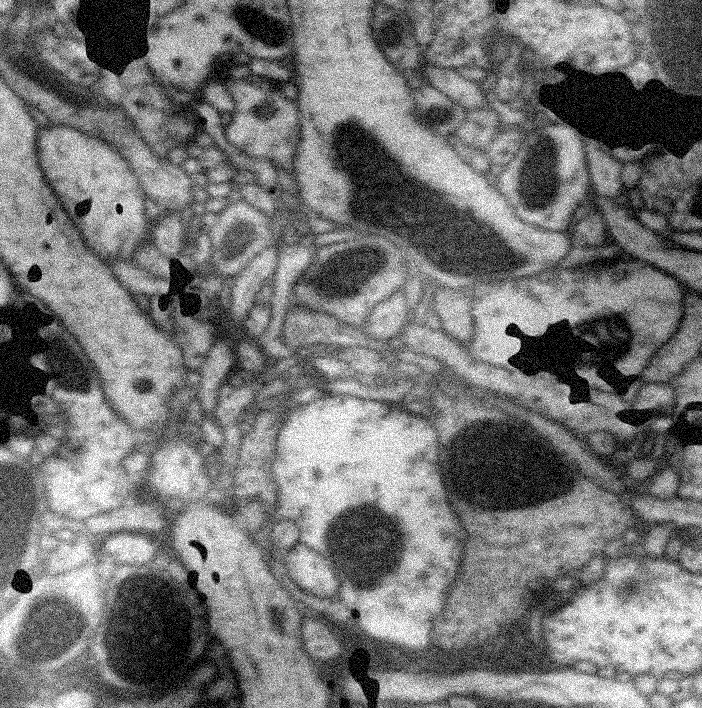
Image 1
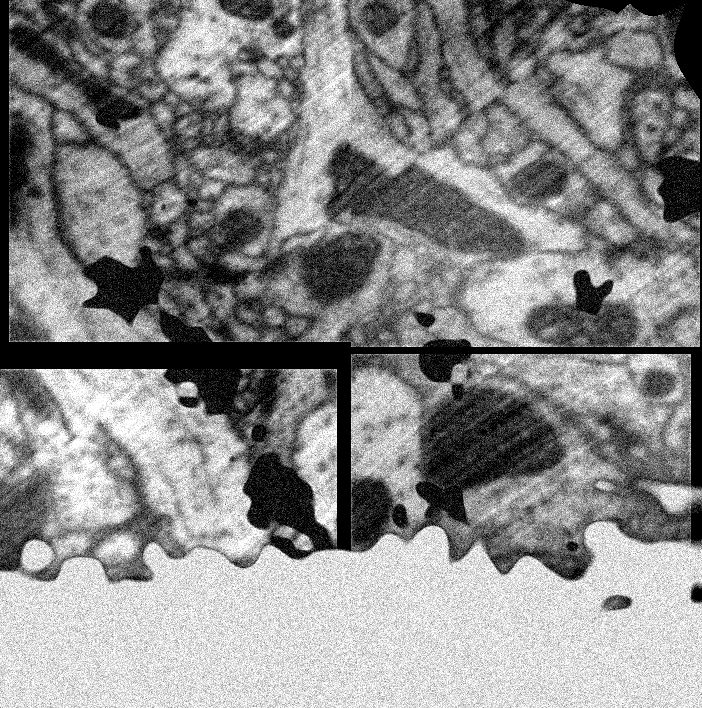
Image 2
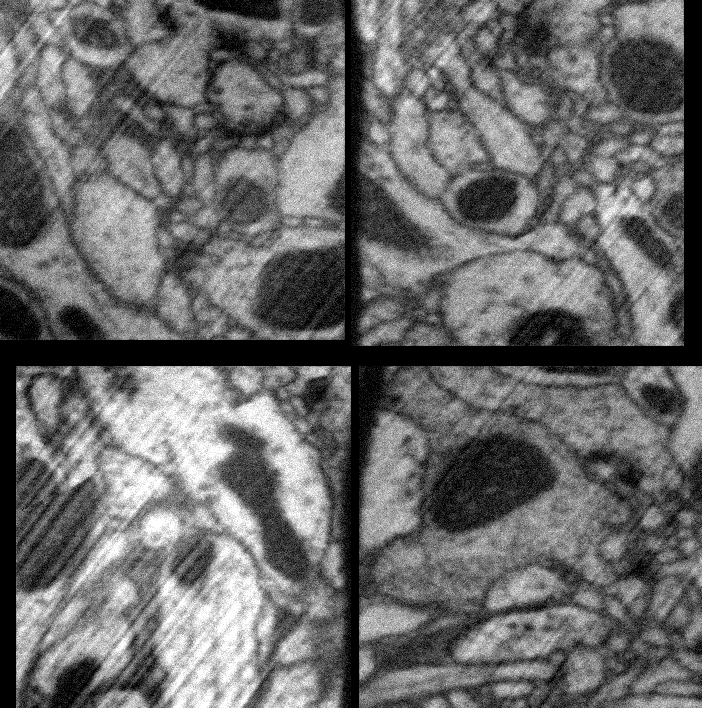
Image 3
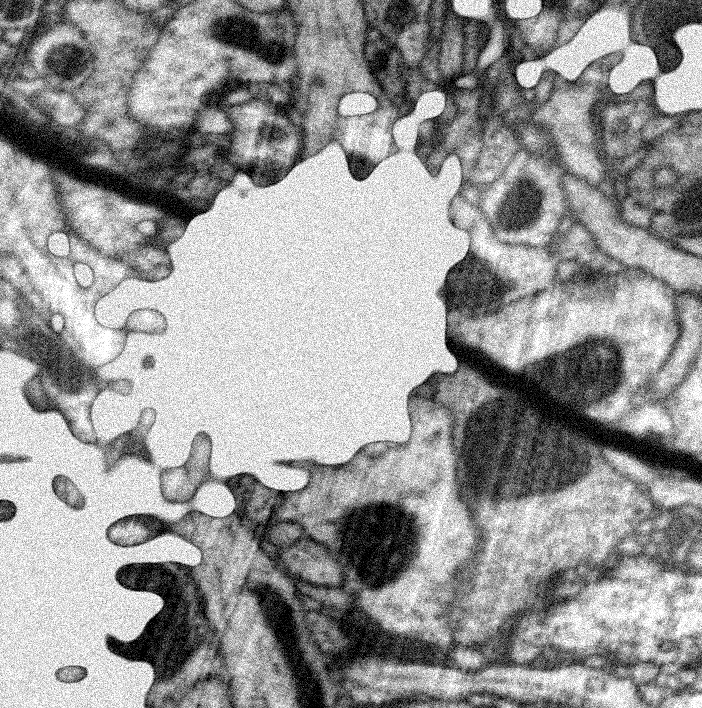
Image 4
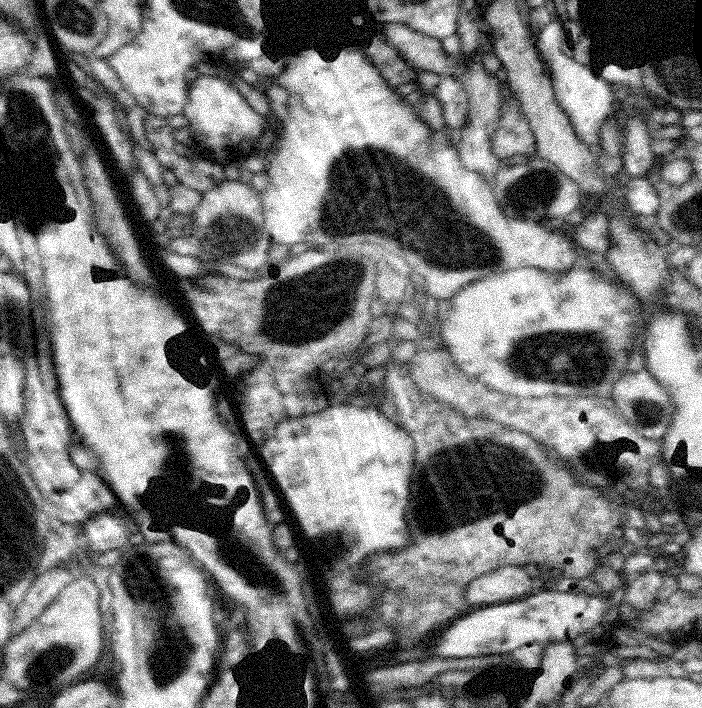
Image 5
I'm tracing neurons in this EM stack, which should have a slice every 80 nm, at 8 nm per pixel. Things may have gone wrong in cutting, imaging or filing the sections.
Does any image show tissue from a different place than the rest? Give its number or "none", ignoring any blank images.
none

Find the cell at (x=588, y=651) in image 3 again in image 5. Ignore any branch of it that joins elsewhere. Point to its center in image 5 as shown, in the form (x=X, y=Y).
(x=558, y=664)

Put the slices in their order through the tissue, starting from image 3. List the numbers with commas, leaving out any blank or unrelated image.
3, 5, 2, 4, 1

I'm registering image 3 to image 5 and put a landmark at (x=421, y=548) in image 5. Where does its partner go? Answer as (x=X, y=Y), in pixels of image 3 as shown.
(x=446, y=544)

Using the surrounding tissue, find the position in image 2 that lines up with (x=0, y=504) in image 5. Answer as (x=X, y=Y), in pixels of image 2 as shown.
(x=16, y=514)

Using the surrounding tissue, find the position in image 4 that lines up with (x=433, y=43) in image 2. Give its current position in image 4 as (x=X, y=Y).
(x=460, y=28)

